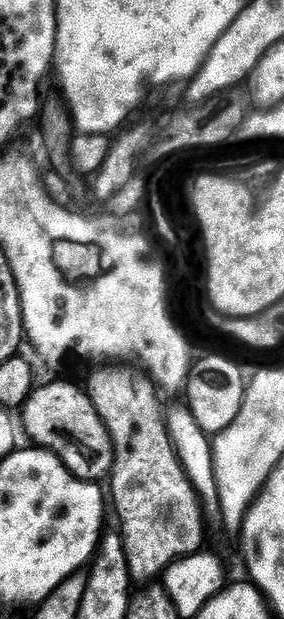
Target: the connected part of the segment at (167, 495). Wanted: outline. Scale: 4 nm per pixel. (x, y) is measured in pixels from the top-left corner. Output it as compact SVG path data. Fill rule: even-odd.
M114 366L112 370L98 372L90 380L90 388L88 387L88 395L91 402L96 406L96 410L100 414L100 418L104 422L104 426L108 430L108 434L112 438L112 446L114 447L114 466L112 469L112 481L114 480L114 508L118 511L118 520L120 531L122 533L122 541L126 547L126 561L130 567L131 581L138 582L138 580L146 580L144 582L153 581L155 578L161 577L166 569L178 560L183 560L186 556L199 551L203 547L202 544L202 524L204 525L204 517L202 515L202 502L198 498L198 493L194 491L194 487L190 484L186 473L182 471L182 463L178 460L178 453L174 451L174 443L170 441L170 432L166 428L166 417L160 411L150 412L150 388L152 384L145 375L134 373L135 371L126 370L130 372L121 372L121 367Z

